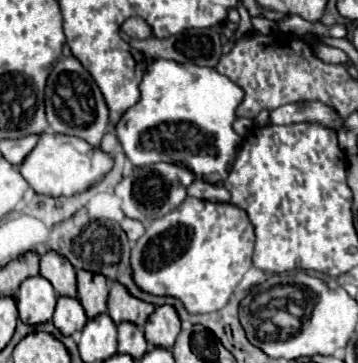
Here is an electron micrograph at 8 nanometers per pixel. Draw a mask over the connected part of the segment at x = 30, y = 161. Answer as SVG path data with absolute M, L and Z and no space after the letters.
M45 132L41 134L39 144L33 148L33 152L19 166L19 172L37 194L75 196L95 186L97 180L105 176L111 168L113 168L113 156L103 152L101 148L93 148L89 142L77 136Z

